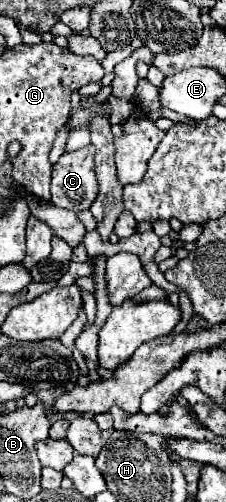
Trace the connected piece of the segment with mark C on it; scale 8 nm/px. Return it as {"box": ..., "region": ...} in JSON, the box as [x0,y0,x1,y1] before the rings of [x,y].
{"box":[52,145,98,213],"region":[[[94,145],[74,153],[64,153],[52,169],[52,203],[74,213],[90,209],[96,199],[98,183],[94,179]]]}

